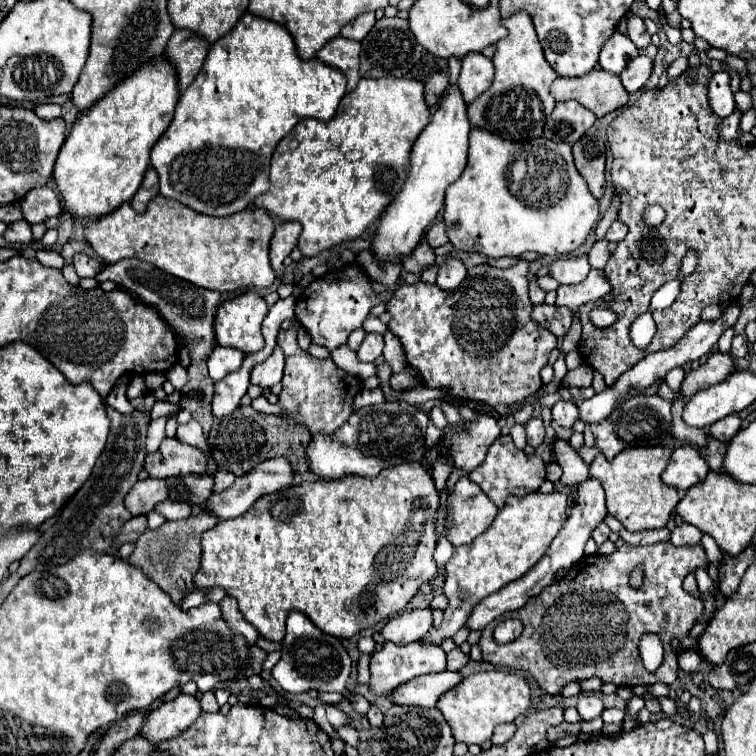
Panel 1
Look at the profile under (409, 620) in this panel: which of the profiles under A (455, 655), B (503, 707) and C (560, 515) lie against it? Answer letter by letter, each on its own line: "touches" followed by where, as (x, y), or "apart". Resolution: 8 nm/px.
A: apart
B: apart
C: touches (426, 633)

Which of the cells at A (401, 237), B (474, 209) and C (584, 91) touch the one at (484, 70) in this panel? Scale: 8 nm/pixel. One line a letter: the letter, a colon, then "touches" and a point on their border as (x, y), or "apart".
A: touches (461, 94)
B: apart
C: apart

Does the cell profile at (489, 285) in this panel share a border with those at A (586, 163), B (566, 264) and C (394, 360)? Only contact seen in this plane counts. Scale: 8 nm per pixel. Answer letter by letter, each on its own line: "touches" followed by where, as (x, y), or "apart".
A: apart
B: apart
C: touches (401, 345)

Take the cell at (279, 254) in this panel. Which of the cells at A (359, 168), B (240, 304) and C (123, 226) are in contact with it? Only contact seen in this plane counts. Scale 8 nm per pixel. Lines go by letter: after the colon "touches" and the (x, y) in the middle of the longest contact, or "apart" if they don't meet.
A: touches (301, 228)
B: apart
C: touches (269, 251)

